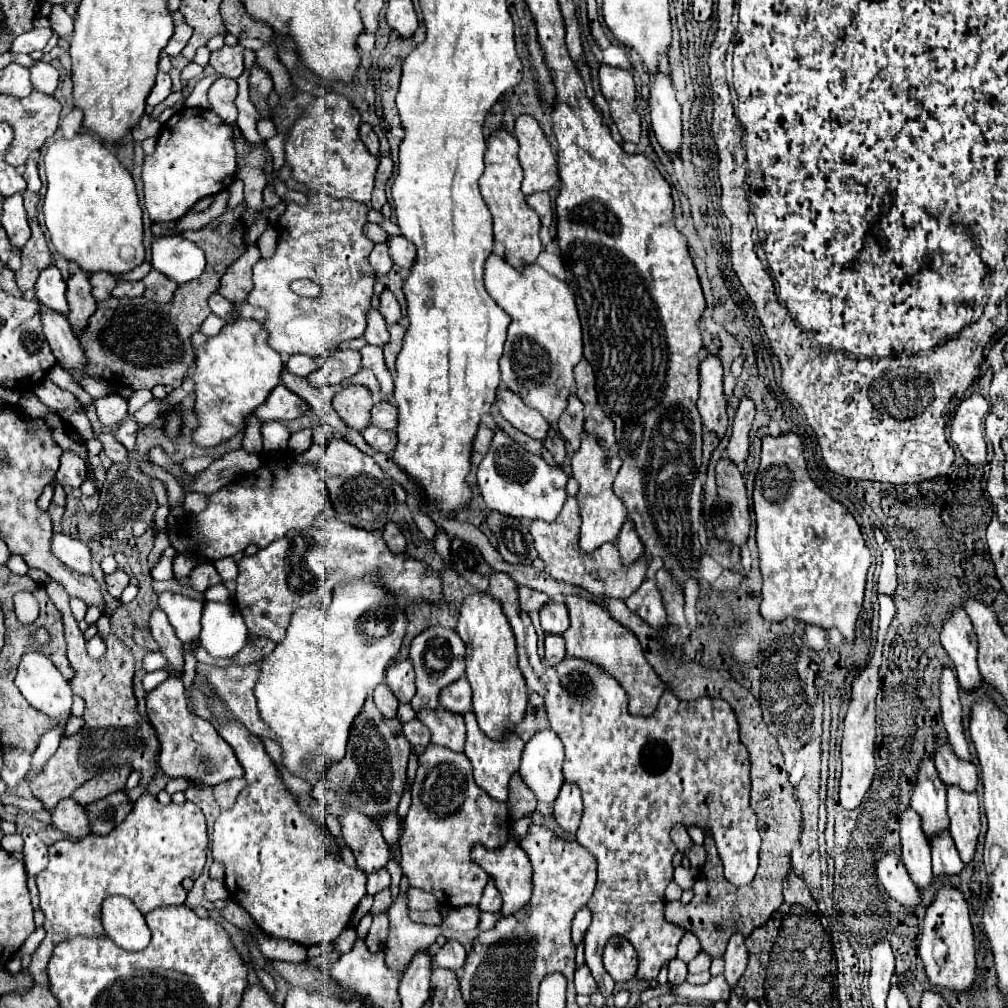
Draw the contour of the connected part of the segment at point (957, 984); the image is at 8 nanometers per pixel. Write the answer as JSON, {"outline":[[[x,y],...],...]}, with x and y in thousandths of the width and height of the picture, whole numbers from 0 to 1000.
{"outline":[[[945,879],[930,881],[926,895],[922,897],[916,913],[916,931],[912,938],[914,952],[922,974],[932,980],[941,980],[947,984],[961,982],[967,972],[967,938],[965,938],[965,919],[961,913],[961,899]]]}

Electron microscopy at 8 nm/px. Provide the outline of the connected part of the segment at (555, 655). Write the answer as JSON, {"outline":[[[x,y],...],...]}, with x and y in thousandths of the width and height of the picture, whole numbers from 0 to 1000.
{"outline":[[[553,629],[541,631],[541,655],[545,661],[553,661],[561,653],[561,635]]]}

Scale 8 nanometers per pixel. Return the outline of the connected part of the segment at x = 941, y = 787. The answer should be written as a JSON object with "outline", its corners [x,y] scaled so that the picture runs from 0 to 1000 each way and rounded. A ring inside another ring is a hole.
{"outline":[[[916,752],[912,758],[912,766],[906,778],[906,802],[914,808],[916,823],[920,831],[926,825],[939,821],[939,800],[938,800],[938,778],[934,776],[930,762],[926,760],[926,752]]]}

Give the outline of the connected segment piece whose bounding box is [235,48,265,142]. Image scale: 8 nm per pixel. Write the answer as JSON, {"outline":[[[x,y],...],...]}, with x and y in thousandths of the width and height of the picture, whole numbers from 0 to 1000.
{"outline":[[[243,49],[242,63],[243,68],[239,75],[234,78],[236,83],[236,94],[233,103],[236,108],[235,125],[244,139],[247,141],[263,140],[258,136],[255,130],[257,111],[247,96],[247,74],[250,63],[253,61],[254,54],[250,50]]]}

